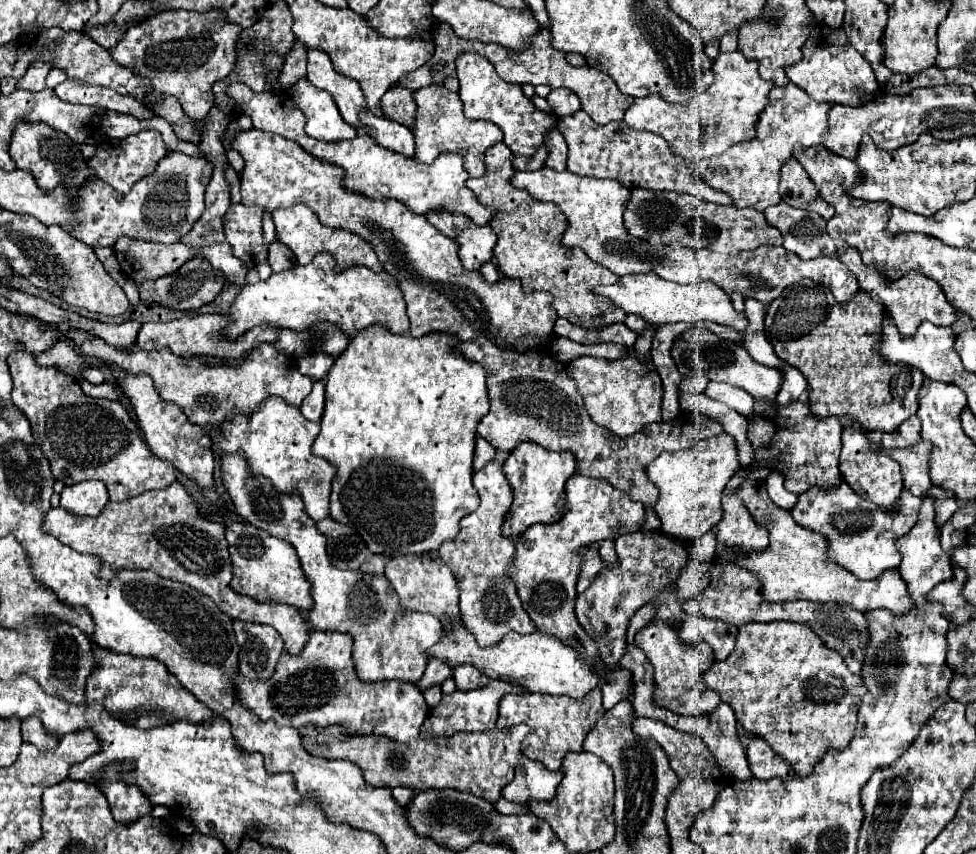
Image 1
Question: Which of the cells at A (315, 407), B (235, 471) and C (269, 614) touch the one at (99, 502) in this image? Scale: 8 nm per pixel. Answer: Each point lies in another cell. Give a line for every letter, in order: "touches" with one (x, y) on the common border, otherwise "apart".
A: apart
B: apart
C: touches (83, 515)

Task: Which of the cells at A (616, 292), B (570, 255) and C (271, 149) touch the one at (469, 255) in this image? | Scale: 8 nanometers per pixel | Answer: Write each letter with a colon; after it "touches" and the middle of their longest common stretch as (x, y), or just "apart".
A: apart
B: touches (496, 238)
C: touches (454, 240)

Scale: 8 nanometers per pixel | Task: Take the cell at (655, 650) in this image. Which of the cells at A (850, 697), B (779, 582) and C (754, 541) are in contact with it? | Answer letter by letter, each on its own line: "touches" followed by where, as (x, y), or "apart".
A: touches (708, 685)
B: apart
C: apart

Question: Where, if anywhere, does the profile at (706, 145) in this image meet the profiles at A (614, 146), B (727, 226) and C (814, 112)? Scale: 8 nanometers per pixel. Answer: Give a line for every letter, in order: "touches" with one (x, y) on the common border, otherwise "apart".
A: touches (662, 138)
B: apart
C: touches (743, 141)

